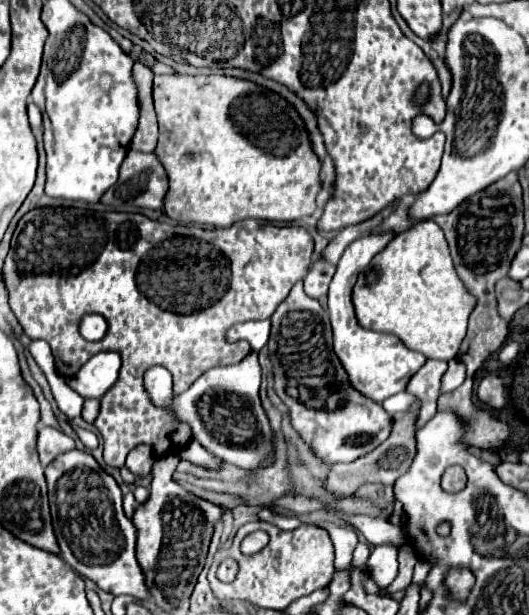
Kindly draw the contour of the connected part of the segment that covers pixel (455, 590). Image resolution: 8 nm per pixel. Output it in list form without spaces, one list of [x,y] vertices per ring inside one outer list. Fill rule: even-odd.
[[[452,569],[452,573],[448,573],[448,581],[446,585],[450,587],[450,593],[454,597],[466,597],[468,589],[472,589],[472,573],[468,571],[460,571],[460,569]]]

